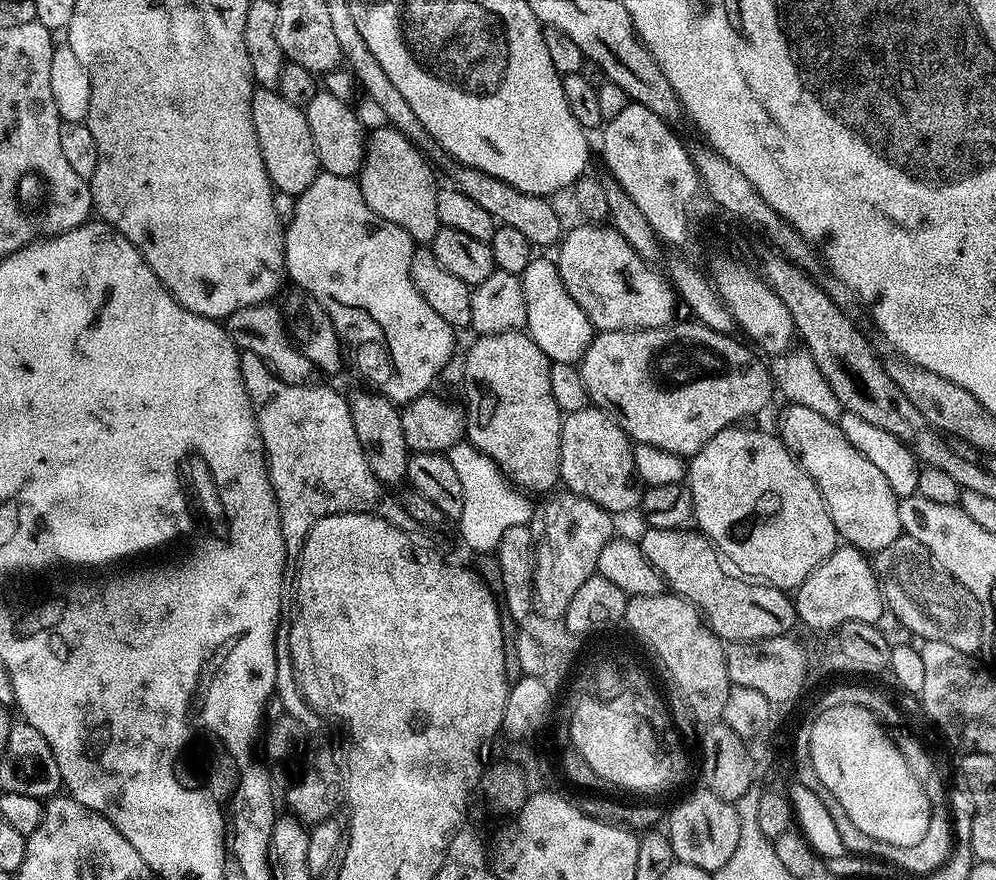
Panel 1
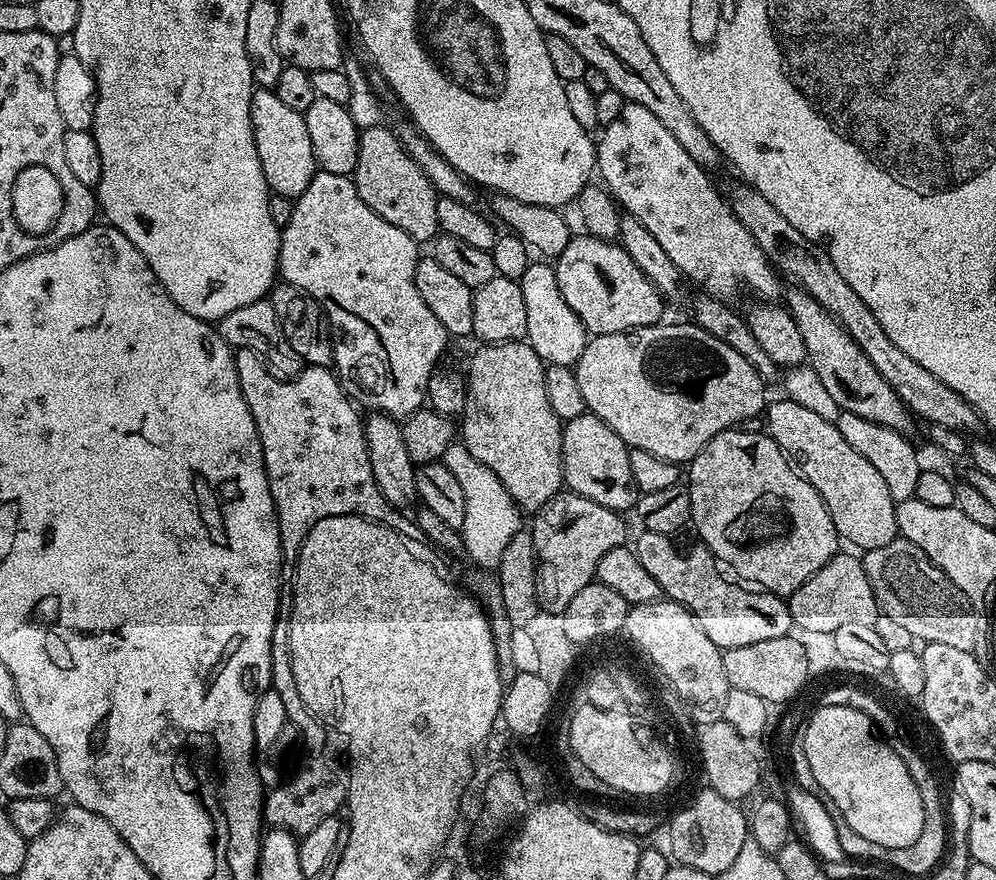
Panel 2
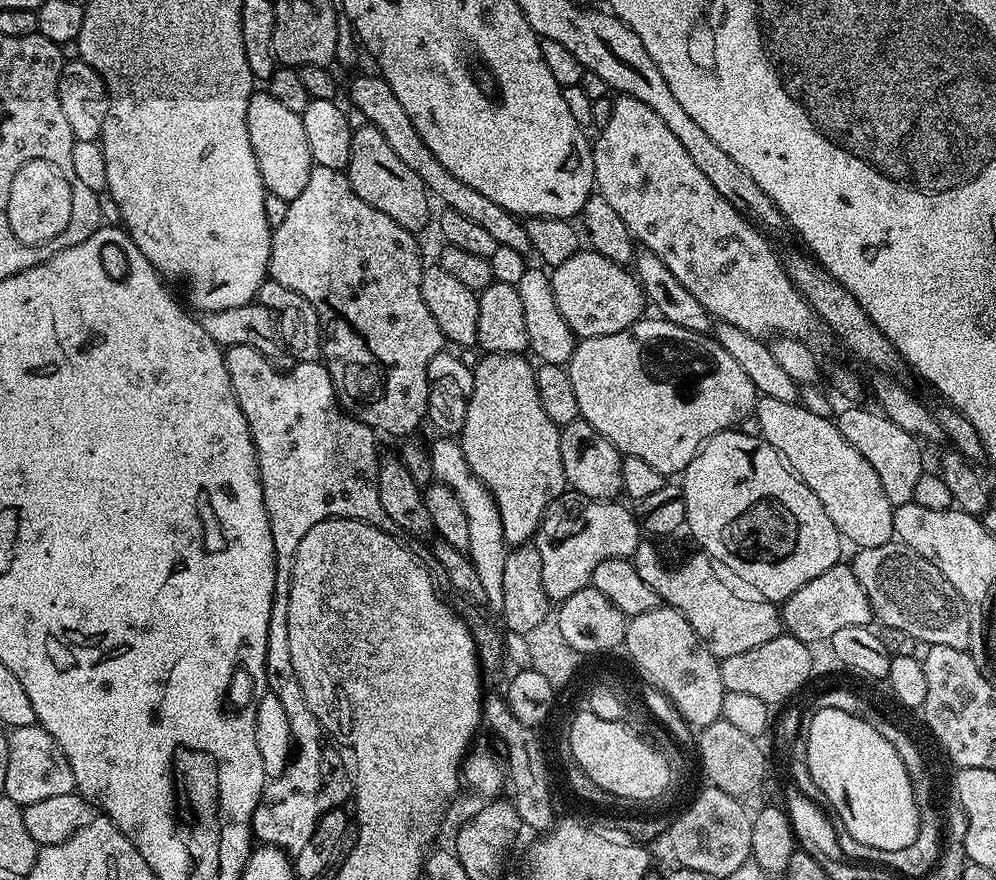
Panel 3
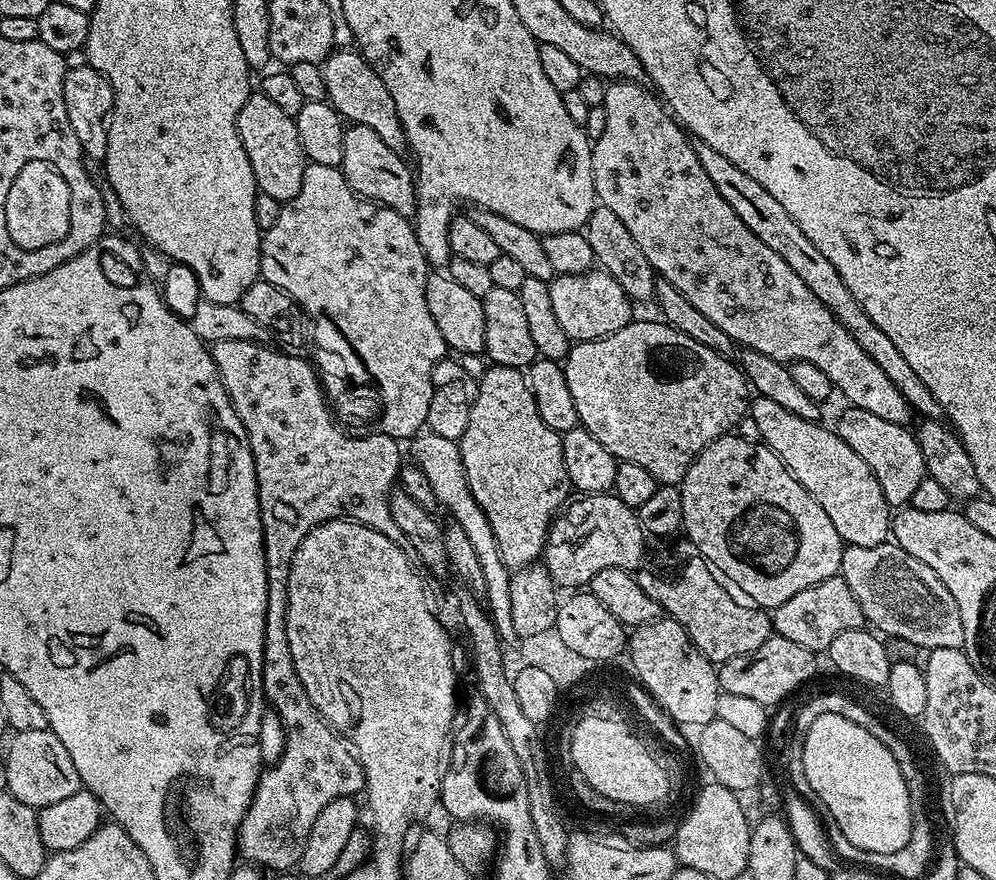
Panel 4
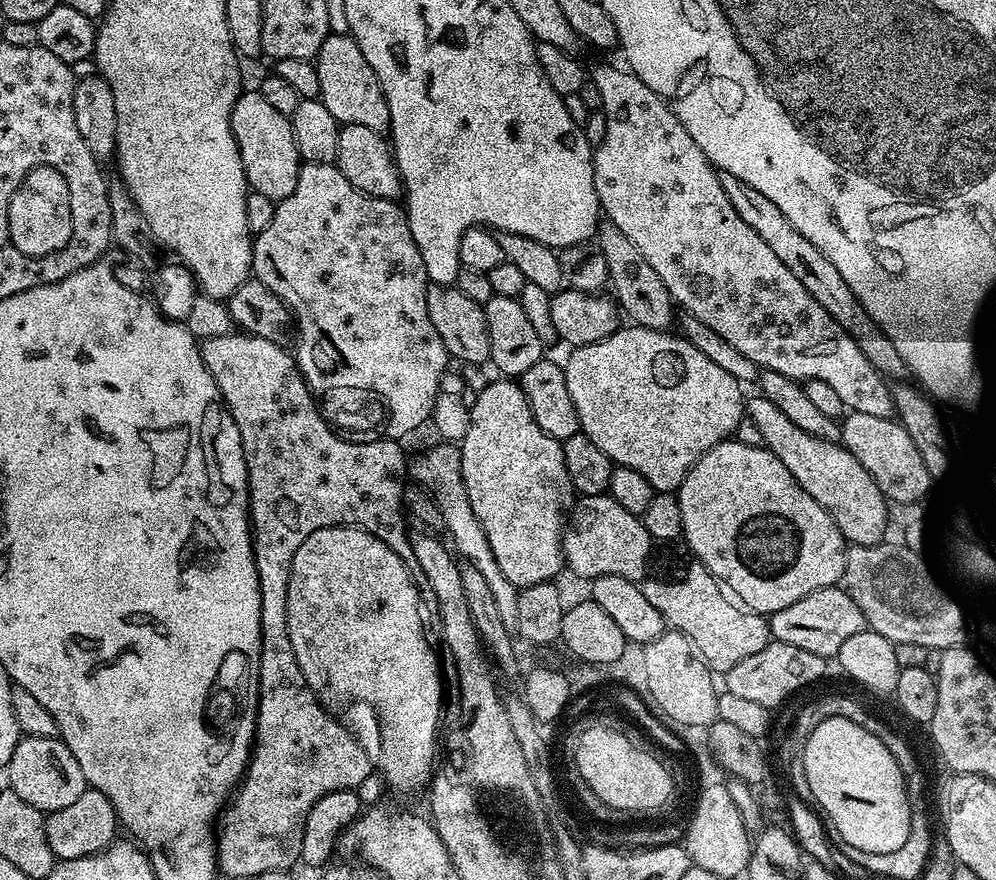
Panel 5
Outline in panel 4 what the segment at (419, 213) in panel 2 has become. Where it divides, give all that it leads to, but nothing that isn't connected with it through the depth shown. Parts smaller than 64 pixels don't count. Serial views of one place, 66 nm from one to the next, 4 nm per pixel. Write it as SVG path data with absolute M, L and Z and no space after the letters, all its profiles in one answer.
M348 124L345 127L339 169L344 173L346 182L365 200L373 200L383 208L412 218L416 214L416 177L409 161L404 159L401 153L390 150L390 146L386 146L386 142L370 130L370 126Z

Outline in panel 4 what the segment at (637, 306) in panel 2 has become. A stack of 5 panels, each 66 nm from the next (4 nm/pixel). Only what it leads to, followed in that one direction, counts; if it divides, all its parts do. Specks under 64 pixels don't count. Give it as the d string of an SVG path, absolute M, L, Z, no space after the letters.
M589 270L582 274L553 275L548 289L550 303L562 330L566 330L569 341L597 340L622 330L632 323L633 301L614 277L603 270Z

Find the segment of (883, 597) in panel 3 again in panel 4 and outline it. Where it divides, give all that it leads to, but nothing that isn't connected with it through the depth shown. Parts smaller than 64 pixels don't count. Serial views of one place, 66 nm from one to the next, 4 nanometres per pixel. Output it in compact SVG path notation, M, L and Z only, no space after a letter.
M896 543L845 547L839 575L850 586L865 621L877 633L906 638L920 650L964 647L962 614L958 614L954 594L942 586L942 578L926 562L918 562L914 554L906 554Z

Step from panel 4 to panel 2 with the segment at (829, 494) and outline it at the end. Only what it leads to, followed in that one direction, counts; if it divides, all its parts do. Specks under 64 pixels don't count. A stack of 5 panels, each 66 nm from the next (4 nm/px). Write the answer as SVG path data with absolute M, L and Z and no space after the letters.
M779 399L767 405L767 435L792 461L804 480L818 490L841 541L848 543L849 540L859 550L867 550L881 548L897 539L897 501L890 498L890 490L886 490L886 481L878 475L878 470L842 438L833 421L814 414L814 410L806 410L806 406L798 406L798 402Z

